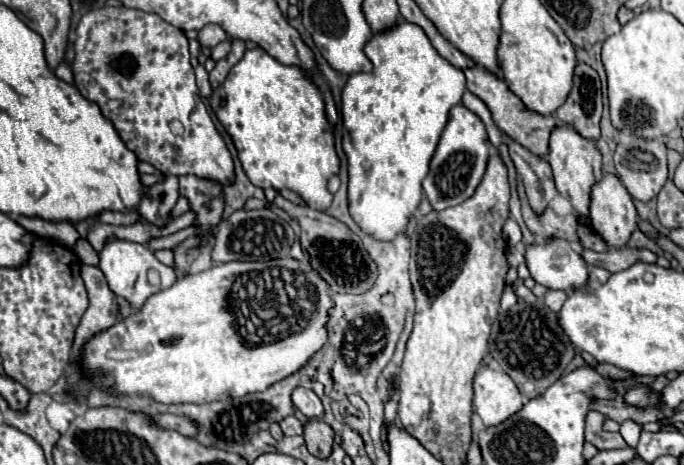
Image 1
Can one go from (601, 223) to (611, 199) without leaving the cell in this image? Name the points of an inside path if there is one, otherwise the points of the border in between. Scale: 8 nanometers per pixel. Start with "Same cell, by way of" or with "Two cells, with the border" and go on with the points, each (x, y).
Same cell, by way of (600, 209)

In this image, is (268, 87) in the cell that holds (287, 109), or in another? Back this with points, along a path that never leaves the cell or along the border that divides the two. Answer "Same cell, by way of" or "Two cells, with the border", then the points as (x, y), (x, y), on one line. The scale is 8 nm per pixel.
Same cell, by way of (280, 97)

